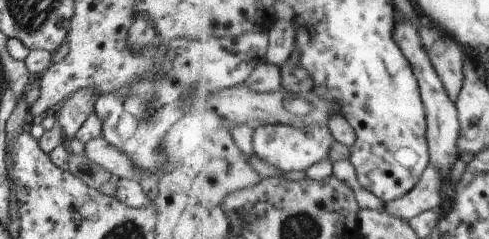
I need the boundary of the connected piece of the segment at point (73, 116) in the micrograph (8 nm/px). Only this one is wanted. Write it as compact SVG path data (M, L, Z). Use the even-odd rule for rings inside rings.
M79 89L65 99L57 116L57 121L65 135L65 141L76 137L85 119L95 111L95 104L96 96L91 89Z

